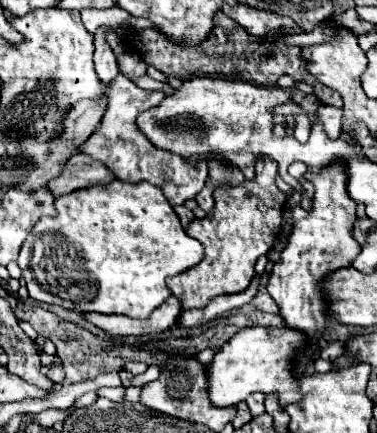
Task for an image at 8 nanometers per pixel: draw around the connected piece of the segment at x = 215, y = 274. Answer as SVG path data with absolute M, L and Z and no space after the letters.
M261 160L255 164L255 180L231 186L221 184L214 190L215 208L203 220L193 220L187 234L205 246L205 258L185 274L169 278L167 286L171 294L181 302L183 312L193 308L205 308L213 298L221 294L239 294L247 290L255 274L255 262L267 254L275 242L275 236L283 224L283 208L287 196L279 192L275 183L278 165L273 160Z

